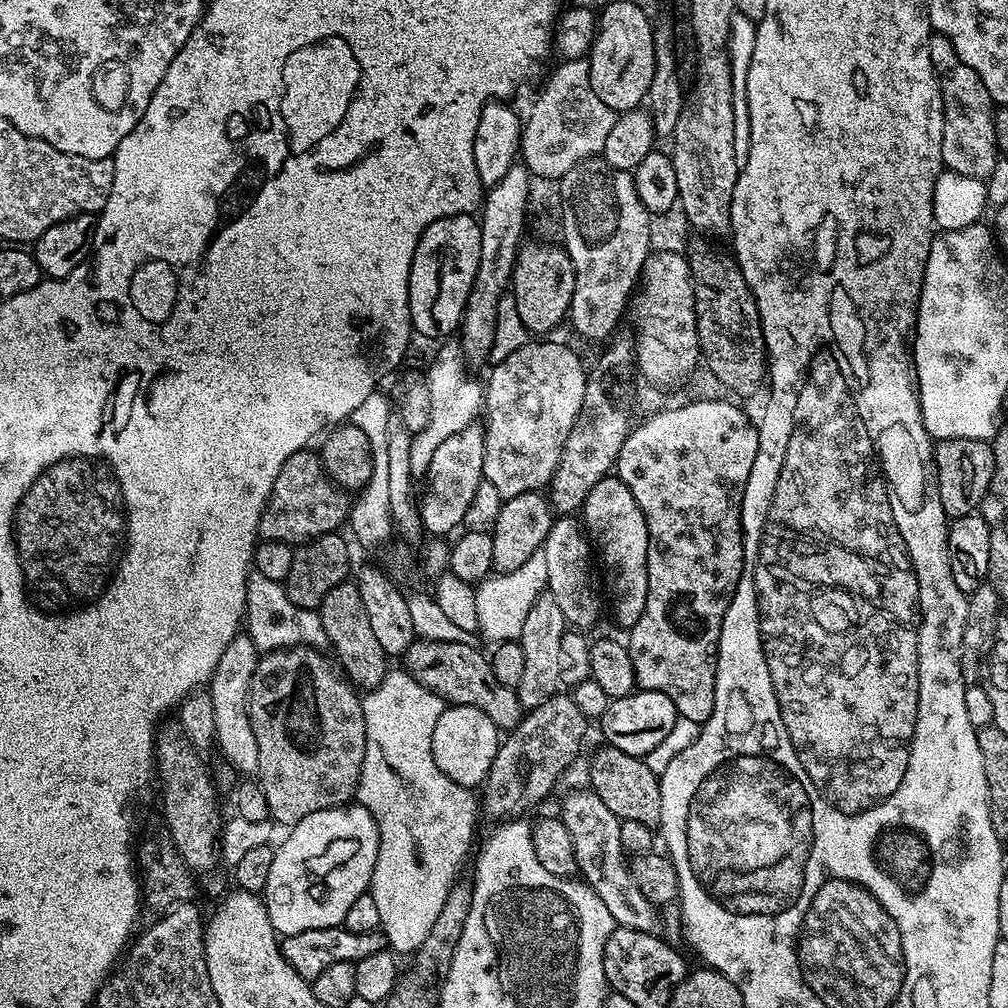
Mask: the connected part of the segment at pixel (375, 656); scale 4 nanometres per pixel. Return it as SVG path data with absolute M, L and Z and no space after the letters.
M345 582L334 586L334 590L326 594L318 611L324 627L324 639L336 651L335 663L348 683L357 690L371 690L381 684L390 664L378 638L374 638L370 617L366 614L366 606L362 606L362 594L358 594L355 583Z

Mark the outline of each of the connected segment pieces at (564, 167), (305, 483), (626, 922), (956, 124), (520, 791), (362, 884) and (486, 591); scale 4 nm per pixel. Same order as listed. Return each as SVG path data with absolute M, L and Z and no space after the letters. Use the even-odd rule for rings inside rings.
M587 59L566 60L557 65L557 68L549 74L540 97L533 102L528 116L526 112L519 148L522 162L527 165L533 177L540 179L541 176L544 180L553 179L552 181L566 175L580 161L595 157L603 149L606 134L610 134L610 126L614 126L617 117L617 113L612 112L610 106L606 106L606 102L598 98L598 94L594 94L590 86L590 66Z
M305 450L298 454L290 454L290 458L282 462L282 470L278 470L278 478L274 478L272 493L260 519L259 535L264 540L277 540L291 546L306 544L309 540L317 540L320 536L331 536L339 529L336 527L343 520L345 523L350 516L350 500L344 496L347 495L337 488L326 474L324 463L315 451Z
M577 787L568 793L569 796L560 804L558 817L570 832L574 858L577 859L579 875L583 883L594 889L598 898L602 898L606 910L610 910L614 922L619 927L655 933L656 927L660 924L660 916L656 913L659 911L657 905L651 904L646 894L638 890L638 882L634 882L622 846L621 820L602 802L601 798L598 798L598 794L587 787Z
M933 34L928 40L930 50L930 62L936 71L936 77L940 83L940 93L944 103L944 137L942 138L942 162L944 168L954 174L966 174L966 178L978 178L987 181L990 174L994 174L994 166L998 159L998 149L996 146L996 131L994 122L996 121L997 109L994 101L990 98L990 90L986 90L986 82L958 58L958 50L950 42L950 38L939 34Z
M557 694L550 697L542 706L527 709L523 713L518 727L511 729L503 737L500 748L494 756L493 765L490 766L487 780L482 785L482 812L495 822L507 822L513 818L523 817L527 808L535 806L539 800L550 795L556 783L561 783L568 767L580 755L580 743L584 740L584 731L588 728L589 721L578 710L572 701L571 695Z
M359 802L349 803L343 808L318 810L318 814L309 814L307 818L302 818L302 822L291 825L287 832L288 837L274 851L274 862L270 862L270 874L266 877L262 893L274 930L281 937L286 937L306 930L341 927L350 905L359 896L365 895L372 883L380 839L370 810L363 808Z
M543 551L530 554L518 570L496 572L475 585L474 605L477 611L477 626L479 635L492 640L493 645L504 641L519 641L522 626L526 623L526 614L530 614L530 606L548 587L546 578L546 558Z

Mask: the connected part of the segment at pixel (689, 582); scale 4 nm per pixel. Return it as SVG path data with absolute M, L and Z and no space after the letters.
M731 399L728 400L696 400L693 404L680 404L677 408L664 408L644 421L637 423L629 432L626 442L622 442L622 450L616 459L615 475L634 494L634 502L642 510L648 527L648 593L642 618L627 633L626 647L634 662L634 674L637 685L643 690L664 692L674 702L679 718L690 718L690 722L698 722L703 726L714 710L714 694L716 693L716 651L720 645L720 631L726 610L730 606L732 596L740 581L744 569L744 531L740 525L742 502L746 482L750 478L750 470L754 470L754 458L758 458L759 427Z

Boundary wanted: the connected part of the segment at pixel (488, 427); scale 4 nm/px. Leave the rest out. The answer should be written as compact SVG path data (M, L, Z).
M529 342L514 350L510 358L502 358L502 362L492 364L490 370L492 373L488 376L488 384L486 380L482 409L484 479L498 489L504 501L518 498L518 494L547 489L558 466L558 458L562 458L566 438L570 438L570 430L574 430L578 410L582 410L582 398L586 398L586 364L584 368L579 354L564 344Z

